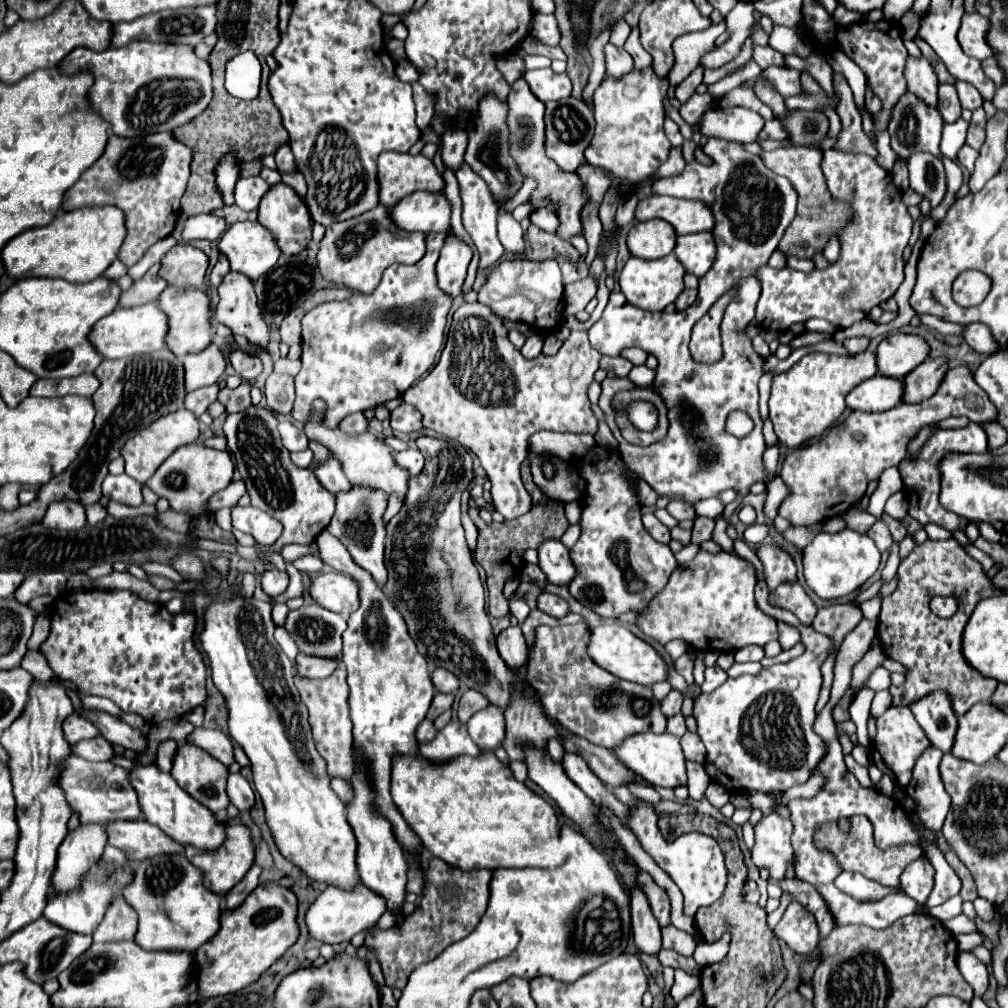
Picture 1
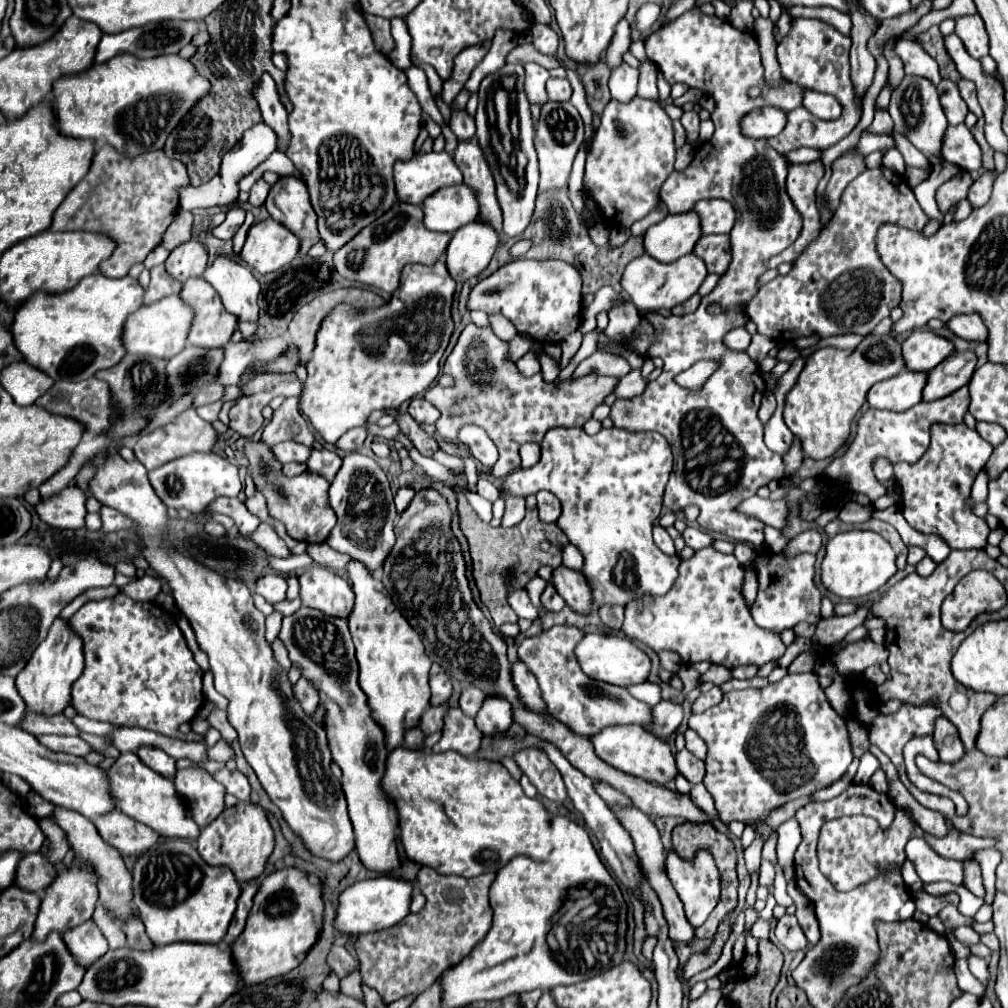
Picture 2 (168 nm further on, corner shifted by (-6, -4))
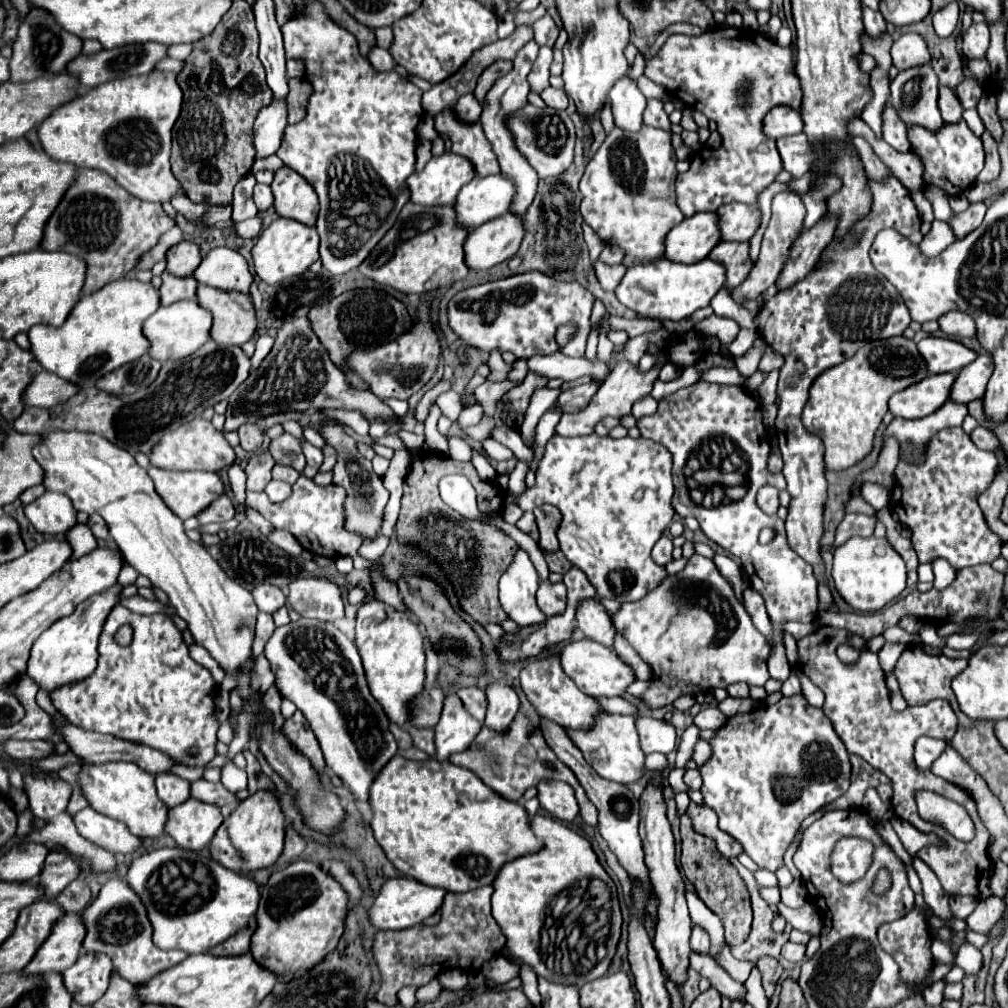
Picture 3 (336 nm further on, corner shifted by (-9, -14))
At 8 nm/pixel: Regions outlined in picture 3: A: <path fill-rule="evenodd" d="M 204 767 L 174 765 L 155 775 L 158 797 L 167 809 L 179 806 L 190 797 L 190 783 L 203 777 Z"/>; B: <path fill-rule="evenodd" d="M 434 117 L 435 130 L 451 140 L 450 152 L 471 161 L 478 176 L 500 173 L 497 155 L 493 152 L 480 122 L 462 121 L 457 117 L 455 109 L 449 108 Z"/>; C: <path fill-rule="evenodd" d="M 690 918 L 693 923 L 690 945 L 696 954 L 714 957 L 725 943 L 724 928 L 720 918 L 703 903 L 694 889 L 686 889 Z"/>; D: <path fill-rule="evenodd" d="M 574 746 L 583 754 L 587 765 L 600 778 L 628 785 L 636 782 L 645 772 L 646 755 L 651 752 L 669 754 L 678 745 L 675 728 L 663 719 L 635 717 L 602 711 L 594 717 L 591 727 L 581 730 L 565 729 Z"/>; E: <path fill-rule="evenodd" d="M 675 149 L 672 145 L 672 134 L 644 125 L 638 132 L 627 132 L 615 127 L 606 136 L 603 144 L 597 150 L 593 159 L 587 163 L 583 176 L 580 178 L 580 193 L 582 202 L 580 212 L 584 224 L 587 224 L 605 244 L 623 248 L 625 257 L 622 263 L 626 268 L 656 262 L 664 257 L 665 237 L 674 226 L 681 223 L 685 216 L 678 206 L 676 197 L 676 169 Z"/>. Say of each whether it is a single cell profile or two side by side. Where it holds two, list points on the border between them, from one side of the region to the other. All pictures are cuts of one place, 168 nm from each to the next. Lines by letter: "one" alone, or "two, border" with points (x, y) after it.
A: two, border (163, 771), (183, 777), (189, 783)
B: one
C: two, border (693, 925), (699, 925), (708, 934), (710, 954)
D: two, border (635, 717), (634, 722), (638, 744), (646, 754)
E: one

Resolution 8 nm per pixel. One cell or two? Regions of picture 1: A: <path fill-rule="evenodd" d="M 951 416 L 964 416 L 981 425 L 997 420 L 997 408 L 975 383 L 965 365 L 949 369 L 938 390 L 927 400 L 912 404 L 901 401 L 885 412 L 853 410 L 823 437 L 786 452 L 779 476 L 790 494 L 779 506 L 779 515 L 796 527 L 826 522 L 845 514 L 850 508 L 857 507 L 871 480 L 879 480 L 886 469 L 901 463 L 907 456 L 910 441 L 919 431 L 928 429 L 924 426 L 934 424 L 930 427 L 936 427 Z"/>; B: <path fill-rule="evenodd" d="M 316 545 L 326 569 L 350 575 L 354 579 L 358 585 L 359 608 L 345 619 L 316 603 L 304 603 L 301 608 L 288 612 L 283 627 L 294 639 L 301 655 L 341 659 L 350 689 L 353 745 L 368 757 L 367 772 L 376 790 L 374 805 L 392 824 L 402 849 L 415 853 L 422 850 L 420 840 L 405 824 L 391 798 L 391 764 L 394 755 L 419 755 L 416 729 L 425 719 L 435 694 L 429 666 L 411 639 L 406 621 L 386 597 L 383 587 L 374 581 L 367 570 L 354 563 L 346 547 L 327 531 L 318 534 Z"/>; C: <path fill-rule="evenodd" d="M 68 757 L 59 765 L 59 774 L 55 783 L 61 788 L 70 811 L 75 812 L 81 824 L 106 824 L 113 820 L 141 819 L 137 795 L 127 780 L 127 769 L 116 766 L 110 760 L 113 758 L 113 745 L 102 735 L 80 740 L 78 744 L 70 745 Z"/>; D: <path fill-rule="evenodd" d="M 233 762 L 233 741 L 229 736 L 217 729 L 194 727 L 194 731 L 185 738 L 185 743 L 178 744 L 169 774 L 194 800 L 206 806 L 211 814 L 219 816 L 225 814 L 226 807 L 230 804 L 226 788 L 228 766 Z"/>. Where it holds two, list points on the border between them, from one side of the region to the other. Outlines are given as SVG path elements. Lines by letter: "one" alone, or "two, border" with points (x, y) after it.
A: one
B: two, border (347, 619), (345, 629), (341, 635), (342, 650), (340, 657)
C: two, border (71, 755), (74, 754), (83, 759), (109, 761)
D: two, border (185, 743), (191, 743), (199, 747), (227, 767)

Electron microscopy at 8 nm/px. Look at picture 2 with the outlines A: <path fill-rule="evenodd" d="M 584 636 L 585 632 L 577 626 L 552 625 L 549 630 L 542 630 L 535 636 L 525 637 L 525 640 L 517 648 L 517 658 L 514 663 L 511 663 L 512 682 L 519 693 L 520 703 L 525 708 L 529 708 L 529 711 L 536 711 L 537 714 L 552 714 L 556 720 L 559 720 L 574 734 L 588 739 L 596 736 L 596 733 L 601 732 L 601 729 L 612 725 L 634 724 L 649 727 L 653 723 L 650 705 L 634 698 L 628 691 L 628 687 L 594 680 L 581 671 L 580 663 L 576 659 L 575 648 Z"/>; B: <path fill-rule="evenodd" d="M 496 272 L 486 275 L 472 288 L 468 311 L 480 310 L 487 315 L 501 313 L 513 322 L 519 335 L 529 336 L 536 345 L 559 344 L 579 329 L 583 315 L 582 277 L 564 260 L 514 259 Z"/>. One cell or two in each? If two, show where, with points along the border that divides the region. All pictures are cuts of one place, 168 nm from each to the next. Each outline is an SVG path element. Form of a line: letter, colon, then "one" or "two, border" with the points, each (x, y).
A: two, border (517, 657), (535, 677), (541, 699), (546, 705), (548, 712)
B: one

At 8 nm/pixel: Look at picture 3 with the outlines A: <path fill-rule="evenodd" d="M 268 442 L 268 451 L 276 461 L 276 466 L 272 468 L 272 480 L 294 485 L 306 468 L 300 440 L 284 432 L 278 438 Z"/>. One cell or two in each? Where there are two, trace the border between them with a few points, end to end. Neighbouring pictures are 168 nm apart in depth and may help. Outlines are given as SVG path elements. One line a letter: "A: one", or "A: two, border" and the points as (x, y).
A: two, border (276, 464), (288, 465), (299, 475)

